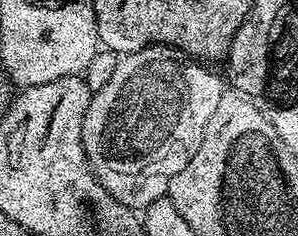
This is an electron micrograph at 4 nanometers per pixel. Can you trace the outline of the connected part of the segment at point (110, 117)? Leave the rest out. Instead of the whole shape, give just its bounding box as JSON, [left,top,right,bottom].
[84,47,224,209]

